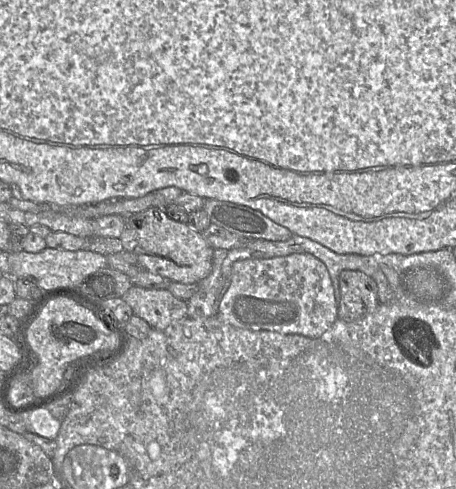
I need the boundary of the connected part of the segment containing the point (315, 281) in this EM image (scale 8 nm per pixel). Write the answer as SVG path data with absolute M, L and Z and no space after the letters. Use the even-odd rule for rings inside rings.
M290 254L267 259L243 259L234 262L231 283L220 302L218 316L227 323L242 329L319 337L338 319L338 304L325 264L311 254Z

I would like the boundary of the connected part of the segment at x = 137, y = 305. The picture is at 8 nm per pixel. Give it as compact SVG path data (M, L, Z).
M133 285L121 297L133 310L133 314L144 319L154 329L165 329L188 314L187 301L175 297L167 289L147 289Z

